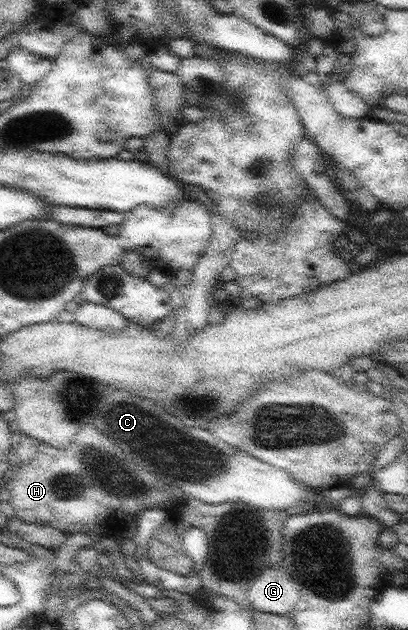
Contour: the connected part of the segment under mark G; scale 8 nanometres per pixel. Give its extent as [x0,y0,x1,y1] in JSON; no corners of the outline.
[248,567,299,614]

